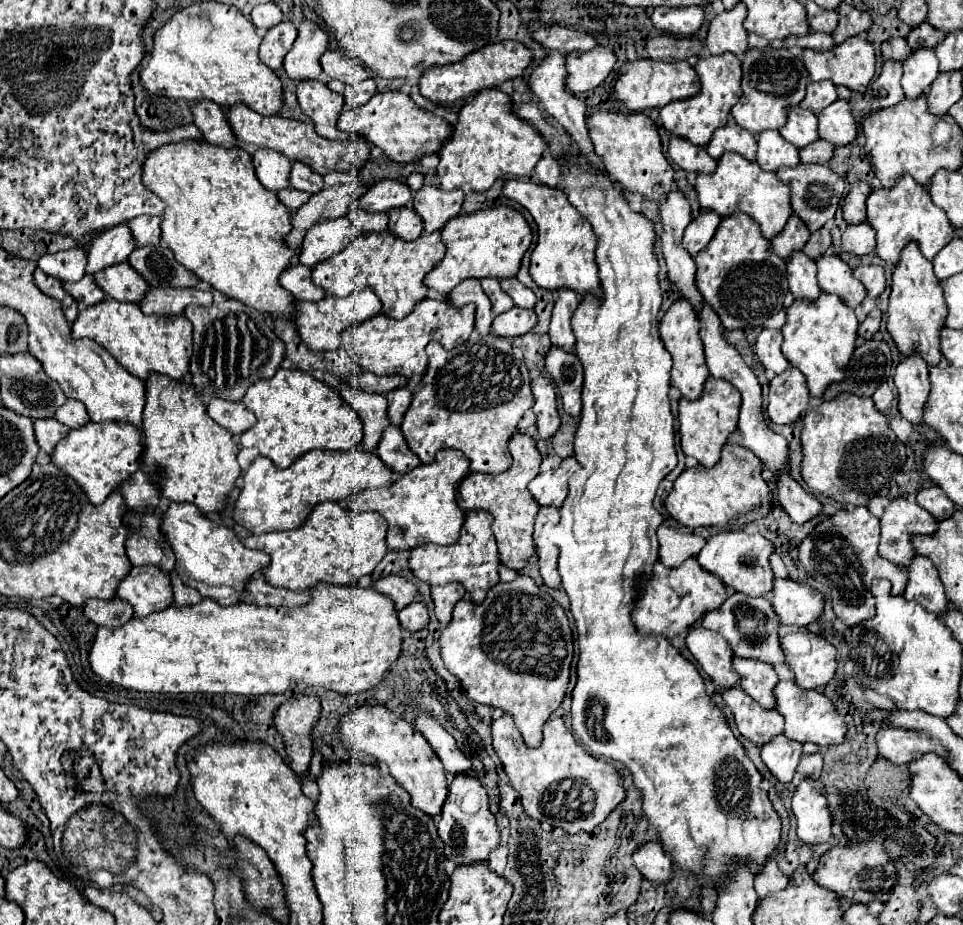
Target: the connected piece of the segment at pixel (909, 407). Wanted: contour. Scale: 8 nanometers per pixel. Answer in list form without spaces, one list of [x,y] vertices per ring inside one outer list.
[[[918,353],[902,355],[902,361],[896,367],[894,383],[898,389],[900,413],[910,423],[922,423],[922,409],[930,391],[926,361]]]

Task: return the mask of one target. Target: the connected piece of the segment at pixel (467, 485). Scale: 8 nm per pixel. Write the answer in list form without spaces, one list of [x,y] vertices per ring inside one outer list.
[[[516,433],[508,441],[508,449],[512,455],[512,465],[500,475],[484,475],[484,473],[468,473],[466,479],[460,483],[458,491],[458,505],[464,511],[484,509],[494,517],[494,537],[498,543],[500,559],[506,567],[518,571],[526,565],[530,557],[536,555],[536,547],[532,541],[532,527],[534,515],[538,513],[538,503],[534,501],[532,493],[528,491],[528,483],[540,473],[540,453],[536,443],[526,433]]]

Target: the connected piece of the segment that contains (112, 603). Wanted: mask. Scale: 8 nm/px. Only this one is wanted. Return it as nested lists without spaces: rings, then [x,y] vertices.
[[[114,597],[114,599],[108,599],[108,601],[104,601],[104,599],[88,599],[86,607],[84,607],[84,615],[90,621],[94,621],[96,625],[116,629],[116,627],[126,625],[132,619],[134,609],[120,597]]]

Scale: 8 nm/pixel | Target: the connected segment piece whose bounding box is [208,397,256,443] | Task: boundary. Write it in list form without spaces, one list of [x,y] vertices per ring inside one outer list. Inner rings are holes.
[[[212,397],[208,403],[208,415],[222,425],[224,429],[228,429],[234,435],[234,441],[240,441],[240,435],[244,431],[248,431],[248,427],[252,427],[256,423],[256,417],[252,415],[252,411],[248,411],[244,407],[244,403],[234,403],[234,401],[224,401],[224,399],[216,399]]]

